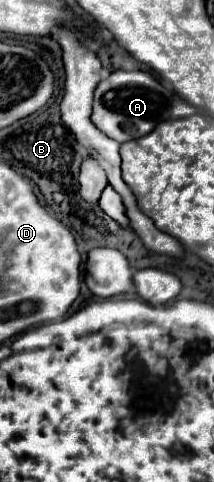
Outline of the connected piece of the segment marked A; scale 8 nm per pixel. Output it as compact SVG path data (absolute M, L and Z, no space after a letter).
M117 70L109 78L101 80L95 88L95 102L93 102L93 114L91 122L109 138L117 142L127 142L141 138L143 134L151 132L159 122L169 118L173 92L169 92L165 86L161 86L149 72L133 70Z

